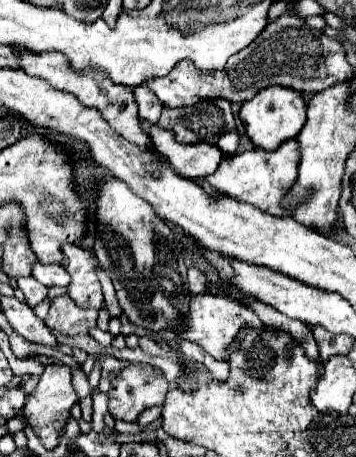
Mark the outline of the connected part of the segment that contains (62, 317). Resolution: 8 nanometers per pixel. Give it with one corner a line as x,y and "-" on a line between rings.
60,295
52,299
50,313
46,317
46,325
56,325
56,331
62,335
86,335
90,329
96,327
98,311
94,309
80,309
72,303
68,295

